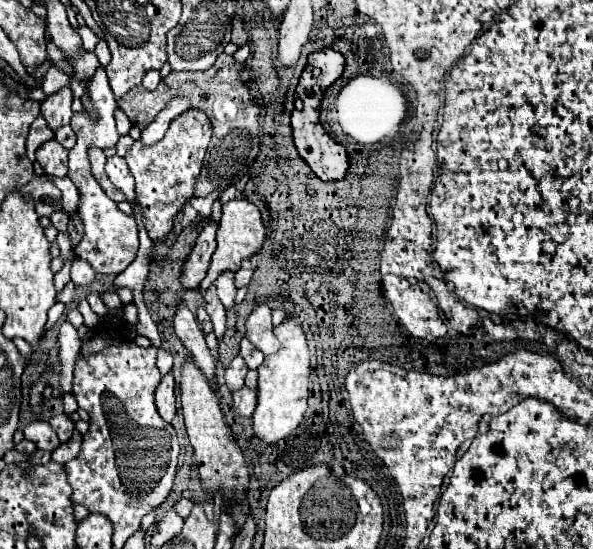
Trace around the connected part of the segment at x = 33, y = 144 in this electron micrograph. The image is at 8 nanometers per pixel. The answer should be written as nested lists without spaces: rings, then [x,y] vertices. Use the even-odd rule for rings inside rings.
[[[39,115],[39,117],[31,123],[29,137],[27,137],[27,155],[29,155],[29,159],[33,161],[33,159],[35,159],[35,151],[37,151],[43,143],[47,143],[49,139],[53,139],[53,137],[55,137],[55,133],[49,129],[45,117]]]

